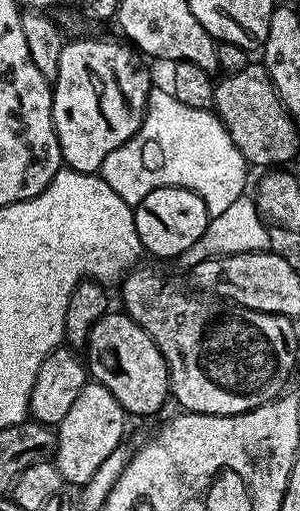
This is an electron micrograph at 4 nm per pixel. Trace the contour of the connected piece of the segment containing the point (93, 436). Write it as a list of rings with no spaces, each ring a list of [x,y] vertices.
[[[87,381],[80,396],[76,396],[76,401],[72,403],[72,409],[68,411],[68,416],[64,416],[62,423],[56,427],[58,446],[54,450],[52,461],[60,472],[63,483],[70,485],[71,482],[74,488],[88,484],[88,480],[92,480],[92,476],[96,476],[96,468],[100,468],[100,464],[104,464],[104,460],[112,453],[112,448],[119,446],[127,437],[126,421],[128,421],[126,409],[119,404],[116,396],[112,396],[112,392],[108,392],[108,388],[99,382]]]

